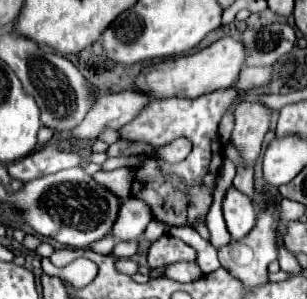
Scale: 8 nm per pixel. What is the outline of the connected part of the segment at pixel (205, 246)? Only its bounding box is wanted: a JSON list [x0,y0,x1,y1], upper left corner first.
[169,227,221,275]

